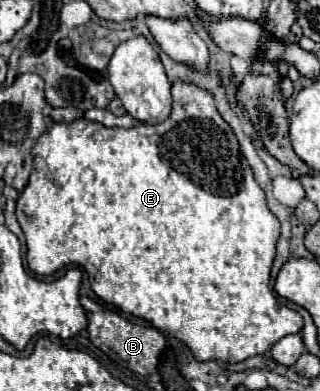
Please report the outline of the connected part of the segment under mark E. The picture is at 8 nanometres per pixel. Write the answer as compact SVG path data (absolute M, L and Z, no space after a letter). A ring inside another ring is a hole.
M176 79L172 83L172 113L166 121L158 125L140 125L124 129L124 127L104 127L102 123L88 119L78 119L74 123L54 123L54 127L48 129L34 143L32 155L34 155L34 171L16 203L16 217L26 237L26 247L28 247L26 263L30 271L38 275L52 275L66 265L80 265L90 275L94 293L102 301L116 305L124 313L130 313L134 317L152 323L158 331L174 335L176 339L188 345L188 349L194 353L198 361L216 359L224 363L240 363L252 355L266 353L266 349L272 347L282 337L302 331L304 327L302 315L298 315L288 307L280 307L278 299L274 297L268 285L270 267L276 253L274 247L278 241L278 219L270 213L266 205L266 195L260 189L260 185L254 181L252 169L240 153L238 139L234 137L230 125L220 117L214 103L214 95L208 93L206 89Z

